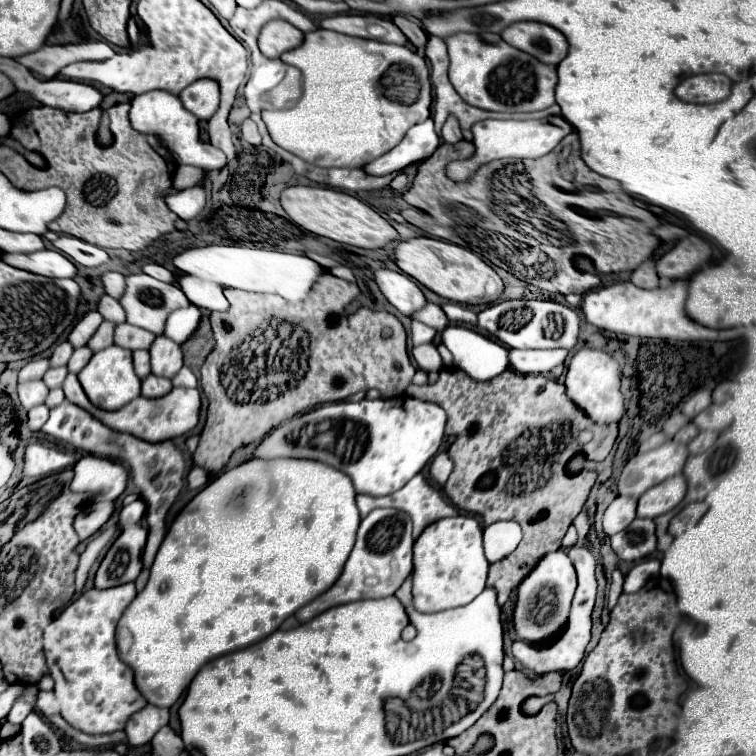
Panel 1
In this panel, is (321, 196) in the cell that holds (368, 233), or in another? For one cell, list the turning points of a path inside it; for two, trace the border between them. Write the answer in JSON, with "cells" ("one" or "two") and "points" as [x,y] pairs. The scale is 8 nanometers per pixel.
{"cells":"one","points":[[341,219]]}

